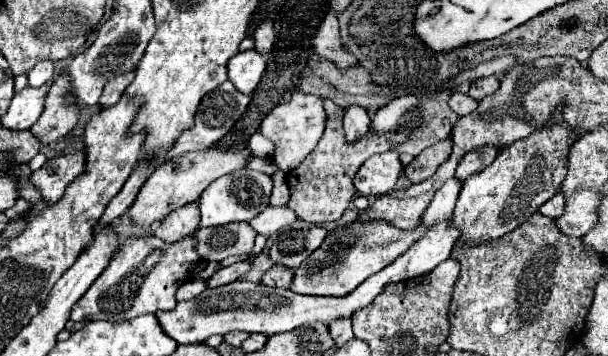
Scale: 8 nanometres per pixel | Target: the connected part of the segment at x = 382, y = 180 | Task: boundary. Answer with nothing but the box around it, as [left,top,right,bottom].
[354,151,402,195]

